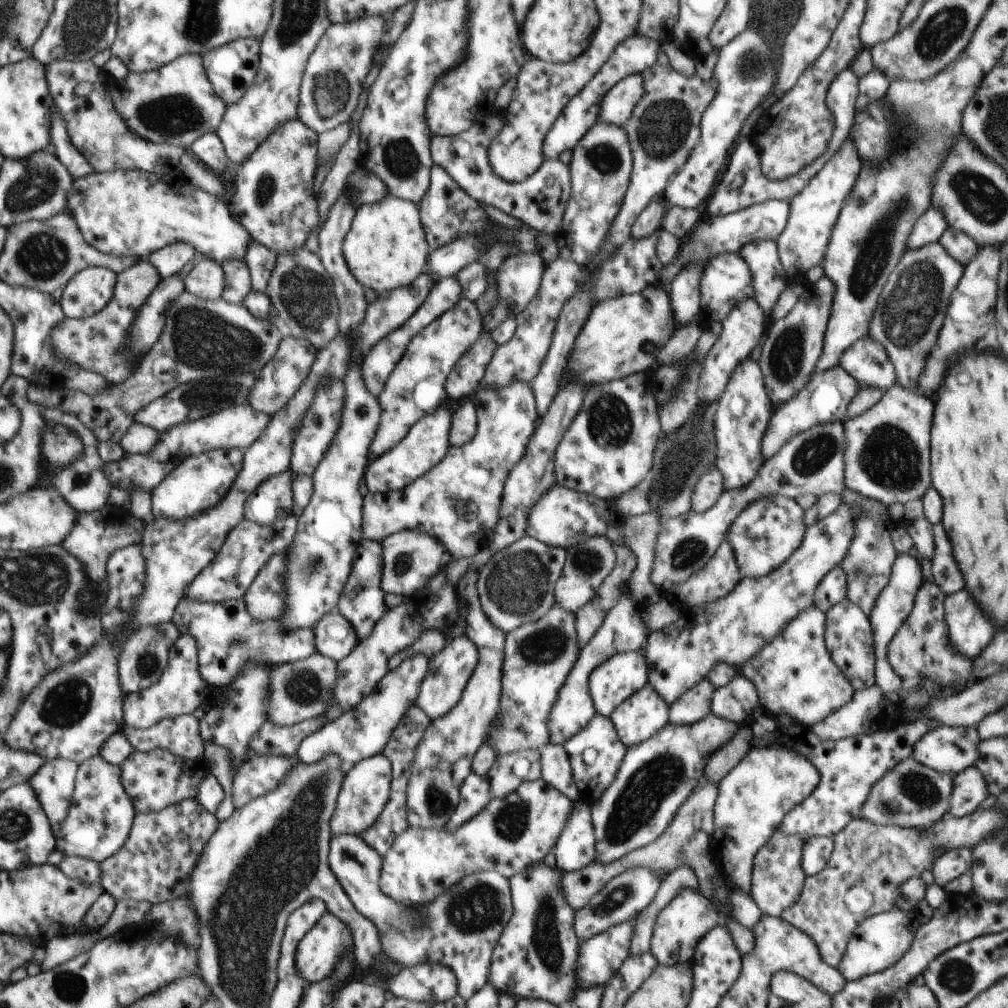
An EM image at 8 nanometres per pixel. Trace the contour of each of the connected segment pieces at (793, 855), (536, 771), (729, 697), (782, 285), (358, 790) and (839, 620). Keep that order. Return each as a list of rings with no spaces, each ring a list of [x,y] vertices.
[[[777,829],[756,853],[750,896],[760,908],[762,915],[780,917],[786,908],[790,908],[798,900],[807,877],[802,870],[802,846],[804,840],[800,836],[788,836],[781,829]]]
[[[524,750],[497,756],[490,772],[491,796],[500,798],[512,792],[521,782],[541,778],[541,750]]]
[[[744,675],[734,677],[726,686],[715,689],[711,712],[720,718],[746,723],[753,719],[759,704],[757,686]]]
[[[752,241],[742,246],[740,256],[752,272],[754,299],[767,318],[767,326],[772,324],[772,310],[780,294],[789,285],[782,266],[777,241]]]
[[[378,753],[355,764],[346,773],[338,794],[336,808],[330,820],[331,834],[361,835],[376,822],[390,796],[392,769],[389,758]]]
[[[848,599],[842,600],[825,612],[825,644],[834,664],[848,678],[855,691],[875,684],[874,632],[869,617],[856,604]]]

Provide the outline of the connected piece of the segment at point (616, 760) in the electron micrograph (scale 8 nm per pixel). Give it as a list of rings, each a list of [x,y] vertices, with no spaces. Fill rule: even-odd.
[[[598,713],[588,722],[584,730],[580,730],[564,742],[563,747],[568,754],[574,782],[588,803],[598,800],[604,794],[604,790],[614,782],[616,772],[624,760],[627,749],[620,742],[616,730],[614,730],[614,724],[610,722],[610,717]]]

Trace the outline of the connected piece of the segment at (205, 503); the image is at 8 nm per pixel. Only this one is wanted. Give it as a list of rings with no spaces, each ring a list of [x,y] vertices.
[[[239,448],[217,449],[190,456],[180,463],[151,492],[153,518],[186,520],[210,510],[225,499],[244,467],[244,450]]]

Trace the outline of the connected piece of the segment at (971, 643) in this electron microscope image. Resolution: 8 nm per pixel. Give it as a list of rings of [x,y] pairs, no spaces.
[[[960,590],[944,601],[948,640],[956,652],[976,658],[994,638],[994,624],[986,612],[976,604],[968,590]]]

